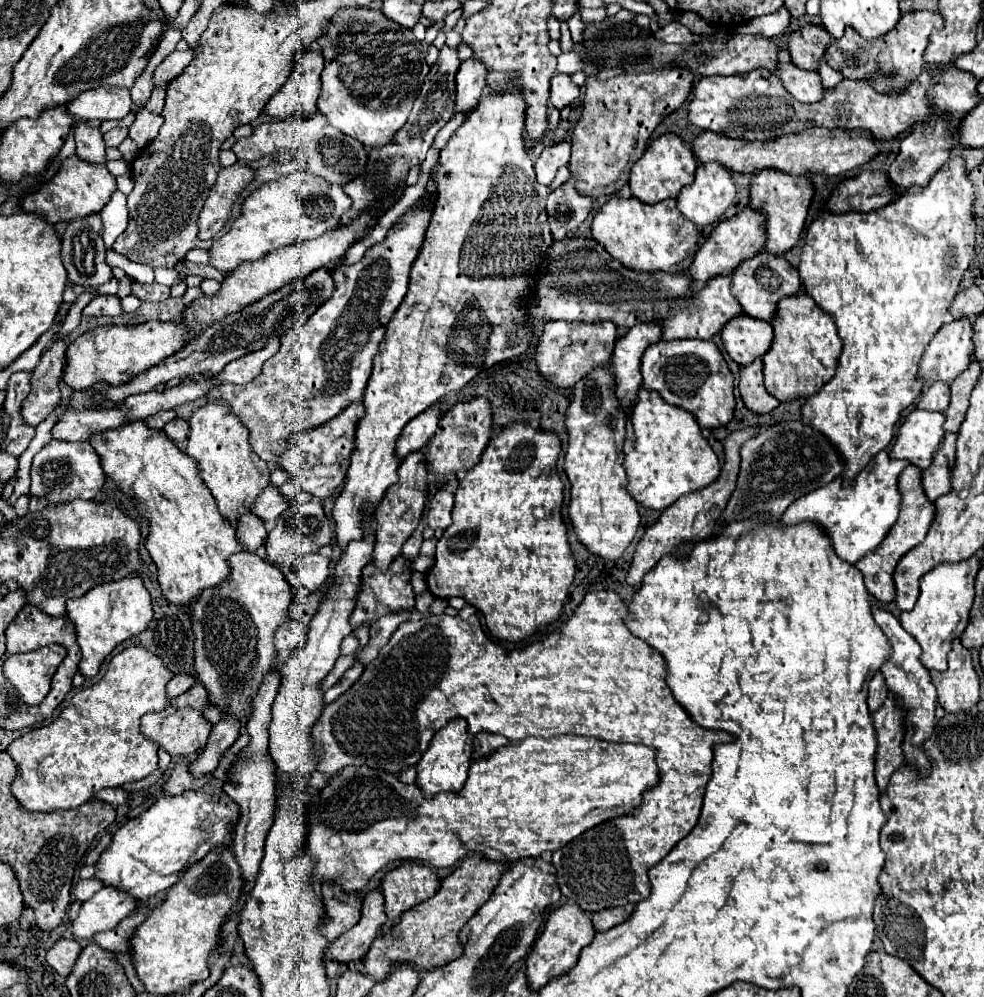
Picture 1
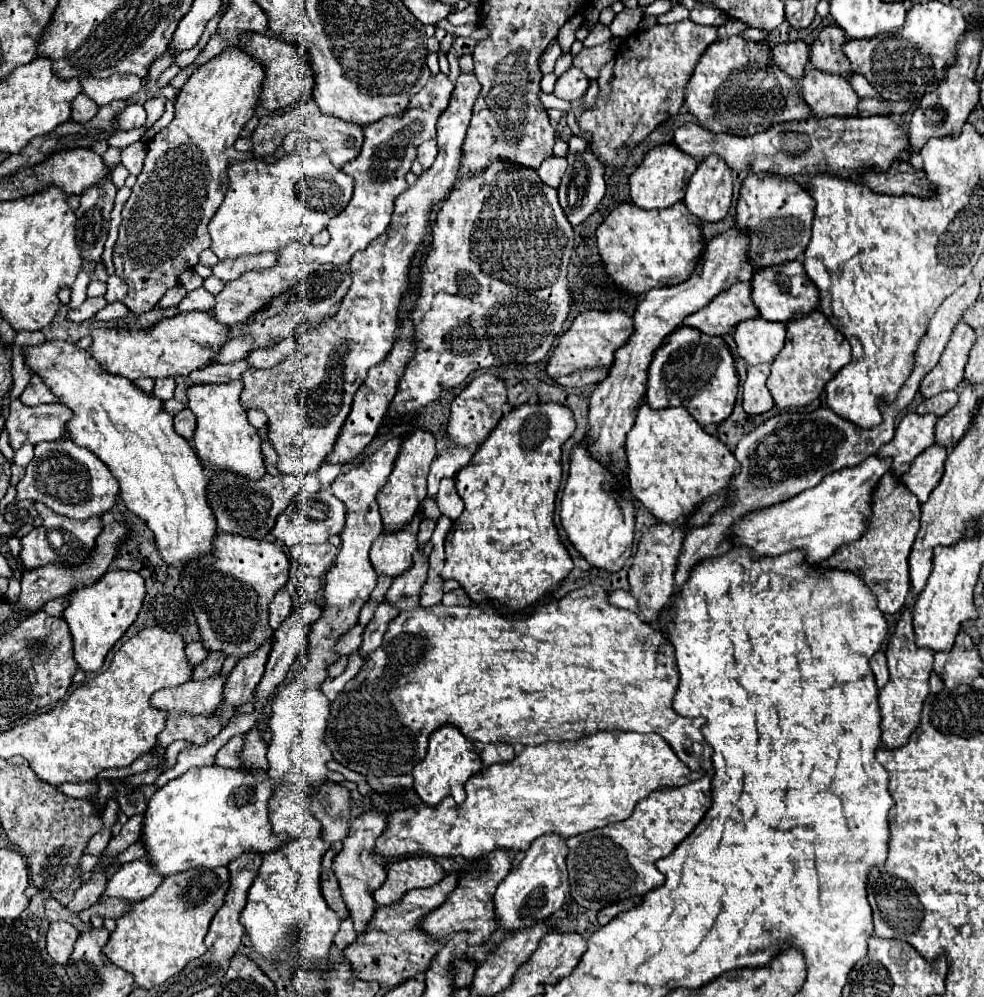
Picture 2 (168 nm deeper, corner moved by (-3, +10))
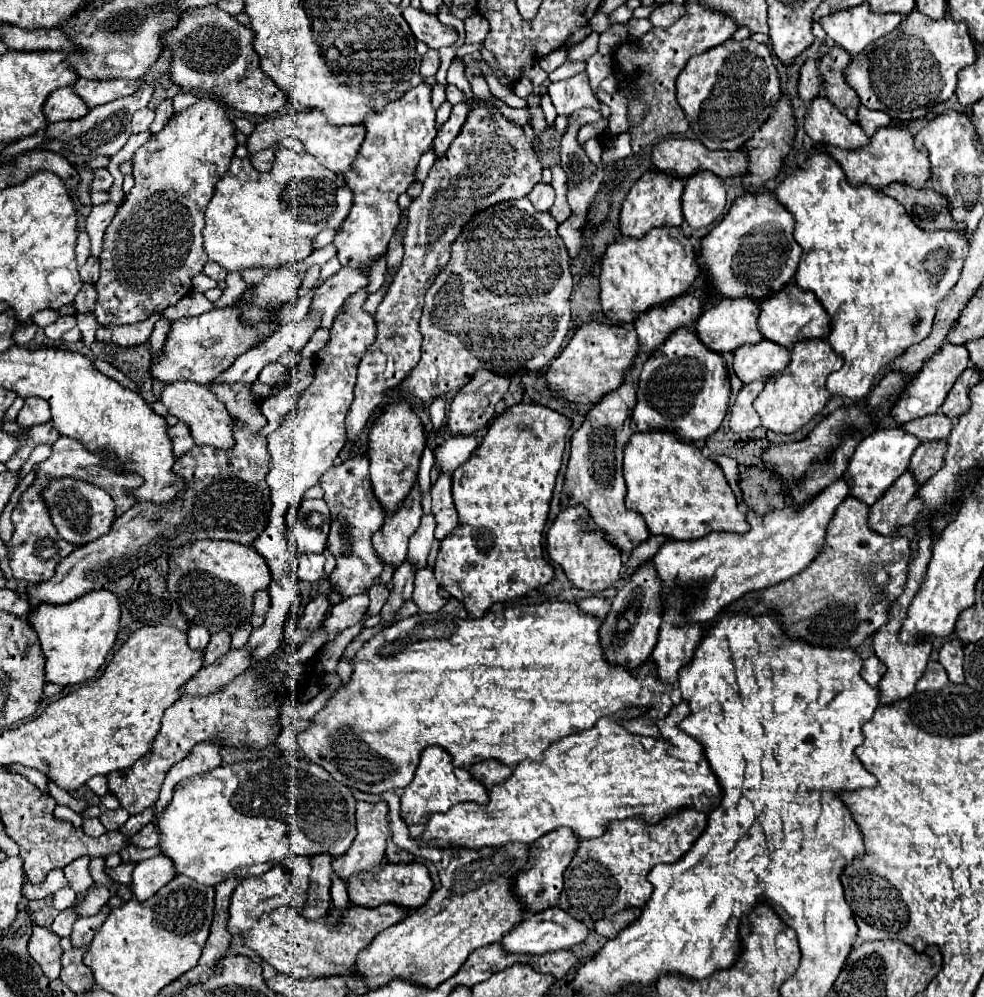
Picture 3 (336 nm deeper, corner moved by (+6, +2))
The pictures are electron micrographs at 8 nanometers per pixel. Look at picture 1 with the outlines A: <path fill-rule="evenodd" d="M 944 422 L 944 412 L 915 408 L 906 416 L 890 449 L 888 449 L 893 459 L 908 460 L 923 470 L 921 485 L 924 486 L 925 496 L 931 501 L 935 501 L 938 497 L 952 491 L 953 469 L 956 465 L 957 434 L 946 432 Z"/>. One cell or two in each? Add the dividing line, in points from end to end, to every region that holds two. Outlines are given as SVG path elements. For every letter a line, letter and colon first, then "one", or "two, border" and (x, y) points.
A: two, border (946, 432), (942, 443), (932, 454), (930, 464), (922, 469)

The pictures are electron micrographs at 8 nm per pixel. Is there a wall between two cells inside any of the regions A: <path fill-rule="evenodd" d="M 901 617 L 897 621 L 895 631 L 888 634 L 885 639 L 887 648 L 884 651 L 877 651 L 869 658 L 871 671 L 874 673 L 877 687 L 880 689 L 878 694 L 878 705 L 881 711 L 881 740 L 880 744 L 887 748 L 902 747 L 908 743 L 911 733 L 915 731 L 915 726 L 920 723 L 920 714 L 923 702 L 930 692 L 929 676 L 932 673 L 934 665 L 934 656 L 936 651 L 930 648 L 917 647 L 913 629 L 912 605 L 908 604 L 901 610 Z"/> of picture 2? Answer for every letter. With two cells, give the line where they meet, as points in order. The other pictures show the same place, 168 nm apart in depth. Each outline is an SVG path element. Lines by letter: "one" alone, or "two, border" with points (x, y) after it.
A: two, border (884, 652), (889, 676), (880, 690)

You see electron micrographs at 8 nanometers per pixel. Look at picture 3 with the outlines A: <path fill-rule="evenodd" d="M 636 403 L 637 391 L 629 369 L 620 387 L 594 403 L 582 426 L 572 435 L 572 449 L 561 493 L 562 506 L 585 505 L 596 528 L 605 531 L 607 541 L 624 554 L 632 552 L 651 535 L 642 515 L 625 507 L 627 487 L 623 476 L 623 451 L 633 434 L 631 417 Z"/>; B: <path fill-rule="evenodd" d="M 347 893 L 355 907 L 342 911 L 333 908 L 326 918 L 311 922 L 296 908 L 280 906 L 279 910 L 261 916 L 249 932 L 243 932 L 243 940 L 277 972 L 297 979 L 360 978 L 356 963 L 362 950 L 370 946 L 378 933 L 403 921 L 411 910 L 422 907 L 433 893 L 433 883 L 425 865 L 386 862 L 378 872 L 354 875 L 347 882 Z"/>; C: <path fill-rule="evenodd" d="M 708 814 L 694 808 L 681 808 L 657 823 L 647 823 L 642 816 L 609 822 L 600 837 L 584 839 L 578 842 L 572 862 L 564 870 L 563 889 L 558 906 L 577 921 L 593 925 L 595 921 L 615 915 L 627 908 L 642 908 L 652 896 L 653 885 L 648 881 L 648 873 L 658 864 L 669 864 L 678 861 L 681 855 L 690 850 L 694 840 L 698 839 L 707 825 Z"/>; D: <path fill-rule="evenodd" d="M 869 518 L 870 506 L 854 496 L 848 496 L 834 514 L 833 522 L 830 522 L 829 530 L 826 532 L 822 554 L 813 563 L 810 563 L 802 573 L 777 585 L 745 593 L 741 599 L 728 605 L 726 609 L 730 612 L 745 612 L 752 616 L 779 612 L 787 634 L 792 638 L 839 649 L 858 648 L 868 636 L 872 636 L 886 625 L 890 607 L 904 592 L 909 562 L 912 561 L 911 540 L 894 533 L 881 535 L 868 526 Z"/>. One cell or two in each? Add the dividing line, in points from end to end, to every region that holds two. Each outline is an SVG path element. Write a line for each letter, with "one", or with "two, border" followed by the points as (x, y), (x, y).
A: one
B: two, border (355, 906), (358, 904), (375, 907), (386, 902), (394, 902), (410, 910)
C: one
D: one

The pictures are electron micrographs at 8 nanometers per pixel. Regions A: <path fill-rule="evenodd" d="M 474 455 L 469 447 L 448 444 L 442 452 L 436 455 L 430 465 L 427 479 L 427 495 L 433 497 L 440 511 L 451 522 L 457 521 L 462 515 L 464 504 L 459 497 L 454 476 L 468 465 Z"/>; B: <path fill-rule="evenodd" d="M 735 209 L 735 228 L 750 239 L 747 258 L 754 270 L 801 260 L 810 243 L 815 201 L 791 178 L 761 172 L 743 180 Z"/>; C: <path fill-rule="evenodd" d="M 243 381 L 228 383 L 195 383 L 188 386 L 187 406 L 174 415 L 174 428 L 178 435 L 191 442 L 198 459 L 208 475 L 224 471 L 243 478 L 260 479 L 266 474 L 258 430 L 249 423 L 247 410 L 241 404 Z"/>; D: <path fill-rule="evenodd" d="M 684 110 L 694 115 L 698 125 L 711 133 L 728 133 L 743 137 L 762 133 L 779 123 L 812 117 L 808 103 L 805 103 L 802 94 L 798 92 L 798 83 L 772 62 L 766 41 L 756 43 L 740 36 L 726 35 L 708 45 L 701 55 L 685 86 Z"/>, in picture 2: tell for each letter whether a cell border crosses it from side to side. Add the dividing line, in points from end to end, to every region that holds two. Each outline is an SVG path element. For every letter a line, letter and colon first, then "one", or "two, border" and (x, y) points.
A: two, border (453, 478), (444, 477), (439, 482), (433, 497)
B: one
C: two, border (186, 408), (195, 417), (195, 430), (192, 434), (191, 442)
D: one

